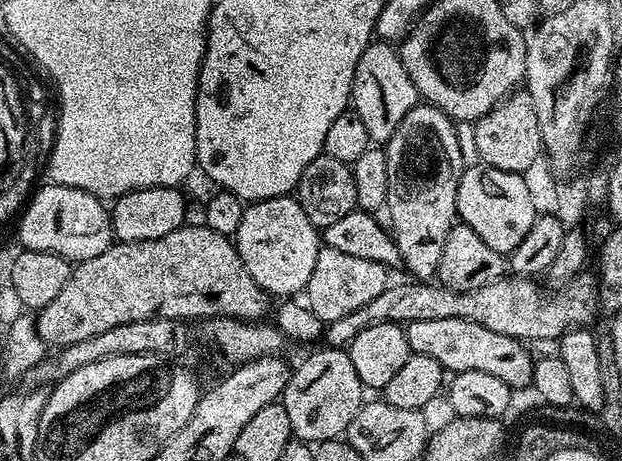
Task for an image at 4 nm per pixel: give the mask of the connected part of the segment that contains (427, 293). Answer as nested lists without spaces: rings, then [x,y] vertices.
[[[504,276],[493,284],[485,284],[485,288],[477,288],[473,292],[457,292],[431,280],[406,281],[399,282],[396,286],[395,283],[389,284],[385,292],[381,292],[381,296],[377,296],[376,299],[369,300],[365,308],[357,308],[357,312],[349,312],[349,316],[341,316],[341,320],[326,323],[326,345],[331,348],[346,348],[358,334],[365,332],[365,328],[375,324],[406,324],[417,320],[473,320],[473,324],[481,324],[481,328],[489,328],[492,332],[501,332],[501,336],[513,336],[520,340],[558,340],[572,325],[571,317],[583,310],[581,303],[571,303],[565,295],[559,294],[563,292],[542,294],[538,281],[518,276]]]

